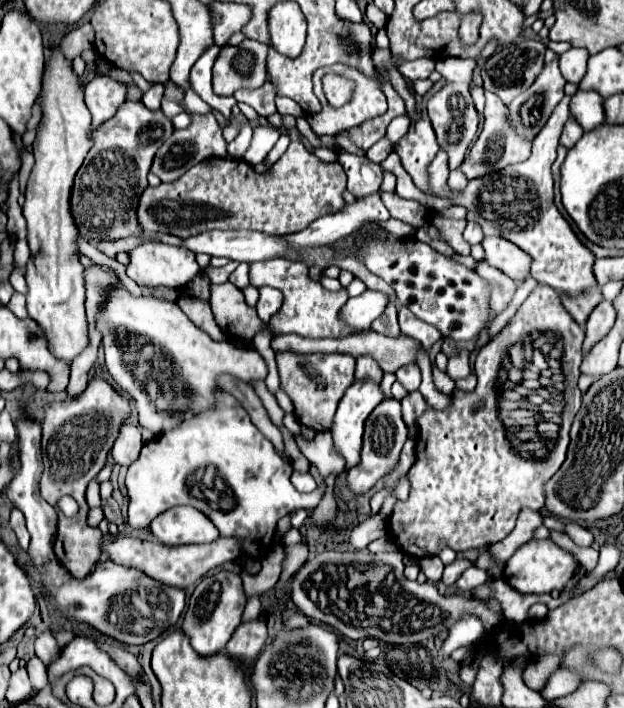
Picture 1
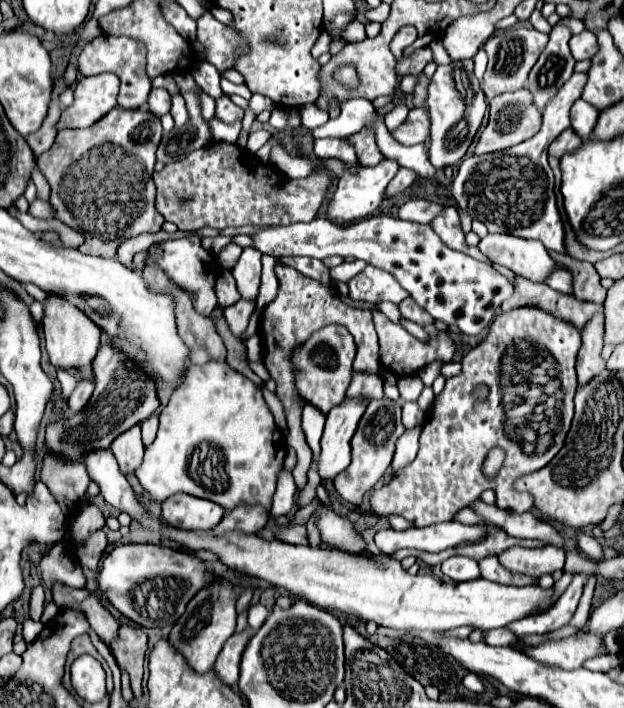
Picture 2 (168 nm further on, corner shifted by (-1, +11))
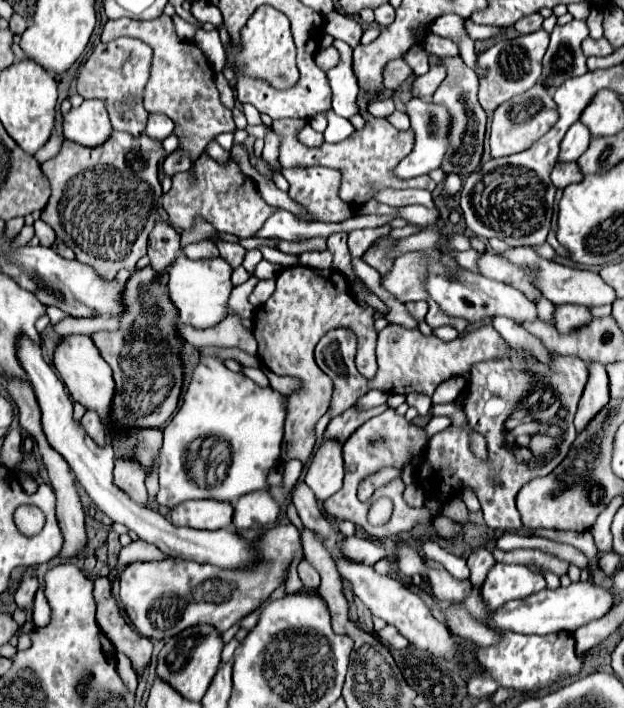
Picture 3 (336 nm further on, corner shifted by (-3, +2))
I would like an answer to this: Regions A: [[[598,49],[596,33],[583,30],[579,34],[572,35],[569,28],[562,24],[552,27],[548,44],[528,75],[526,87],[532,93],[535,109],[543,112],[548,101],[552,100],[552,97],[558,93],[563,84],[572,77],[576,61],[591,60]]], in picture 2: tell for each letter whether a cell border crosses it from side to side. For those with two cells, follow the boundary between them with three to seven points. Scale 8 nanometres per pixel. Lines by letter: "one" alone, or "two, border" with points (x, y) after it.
A: two, border (573, 35), (568, 40), (568, 47), (570, 55), (575, 61)

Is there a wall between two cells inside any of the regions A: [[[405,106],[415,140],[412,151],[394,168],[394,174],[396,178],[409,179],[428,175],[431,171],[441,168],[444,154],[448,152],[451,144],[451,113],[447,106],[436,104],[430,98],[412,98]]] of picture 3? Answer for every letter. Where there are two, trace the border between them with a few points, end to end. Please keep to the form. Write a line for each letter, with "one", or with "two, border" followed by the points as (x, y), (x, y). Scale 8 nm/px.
A: one

